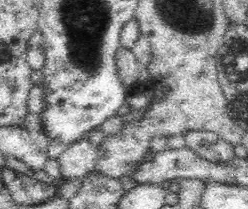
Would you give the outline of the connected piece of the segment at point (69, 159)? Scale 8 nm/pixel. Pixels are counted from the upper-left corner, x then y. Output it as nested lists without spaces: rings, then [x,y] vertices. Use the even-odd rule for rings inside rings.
[[[86,137],[80,141],[74,141],[57,158],[60,164],[61,180],[85,178],[94,172],[99,159],[98,145],[94,145]]]

